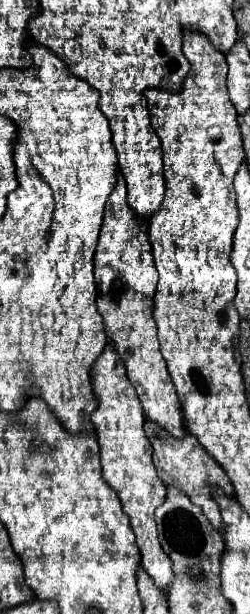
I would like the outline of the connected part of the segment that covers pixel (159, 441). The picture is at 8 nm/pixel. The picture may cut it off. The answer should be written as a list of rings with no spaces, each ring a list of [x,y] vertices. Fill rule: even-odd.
[[[146,421],[144,423],[144,431],[148,441],[154,447],[154,465],[158,471],[158,477],[164,481],[164,485],[168,487],[176,487],[178,491],[186,493],[188,499],[198,505],[202,509],[202,513],[208,517],[208,521],[216,527],[216,531],[224,531],[224,523],[222,523],[222,515],[220,515],[220,507],[218,503],[212,499],[212,489],[218,487],[222,489],[228,497],[234,497],[234,487],[230,483],[230,479],[226,477],[224,469],[202,449],[202,445],[198,443],[198,439],[194,435],[186,435],[184,439],[174,439],[168,433],[164,433],[164,429],[160,429],[156,423]]]

